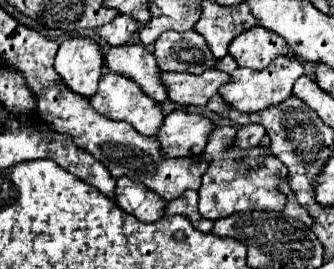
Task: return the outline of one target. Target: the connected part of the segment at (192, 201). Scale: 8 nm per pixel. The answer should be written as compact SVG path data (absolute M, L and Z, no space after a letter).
M198 192L194 194L182 194L170 202L166 202L166 216L174 216L174 214L182 214L186 218L190 218L190 222L194 224L194 228L202 230L202 232L210 232L212 230L212 220L206 220L200 216L198 212Z

